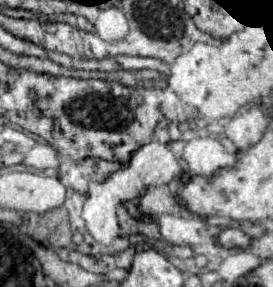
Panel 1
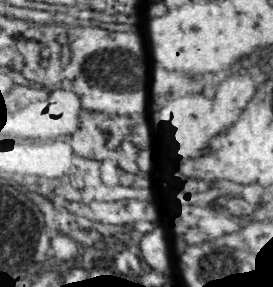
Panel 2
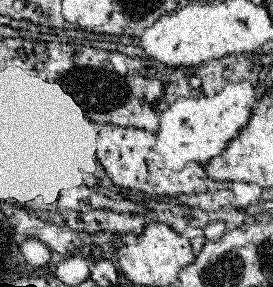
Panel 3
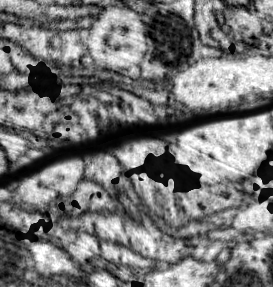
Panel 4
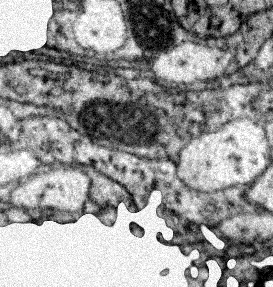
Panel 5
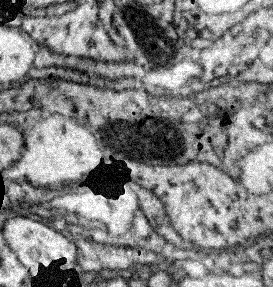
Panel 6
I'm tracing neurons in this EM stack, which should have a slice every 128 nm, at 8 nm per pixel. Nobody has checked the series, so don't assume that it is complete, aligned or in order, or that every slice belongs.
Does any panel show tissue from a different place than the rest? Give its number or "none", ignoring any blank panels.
none

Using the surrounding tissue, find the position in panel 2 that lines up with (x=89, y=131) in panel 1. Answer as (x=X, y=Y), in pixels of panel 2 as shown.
(x=97, y=83)

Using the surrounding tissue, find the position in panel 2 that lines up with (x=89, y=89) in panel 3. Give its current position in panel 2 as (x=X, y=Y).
(x=119, y=80)

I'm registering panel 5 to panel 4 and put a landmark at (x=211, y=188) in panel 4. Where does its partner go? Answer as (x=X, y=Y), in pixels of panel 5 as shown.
(x=204, y=195)

